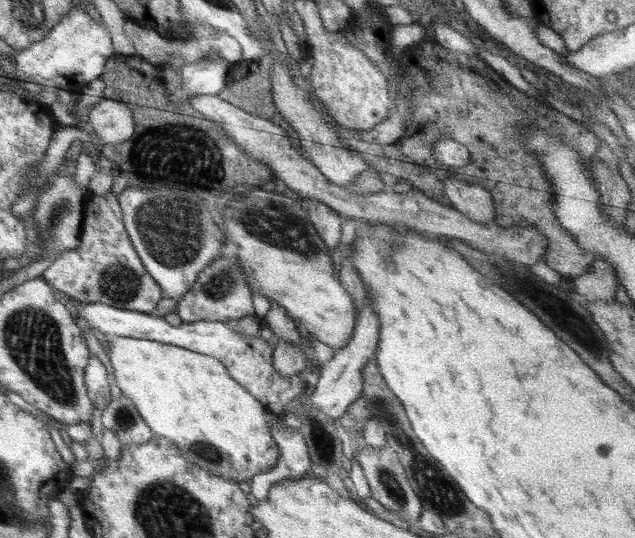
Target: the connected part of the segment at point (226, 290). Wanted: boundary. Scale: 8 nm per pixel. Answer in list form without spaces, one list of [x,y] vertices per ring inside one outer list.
[[[220,255],[203,269],[196,278],[191,290],[179,298],[176,306],[177,315],[183,322],[228,321],[249,317],[253,314],[253,292],[247,285],[247,278],[242,272],[238,258]]]

